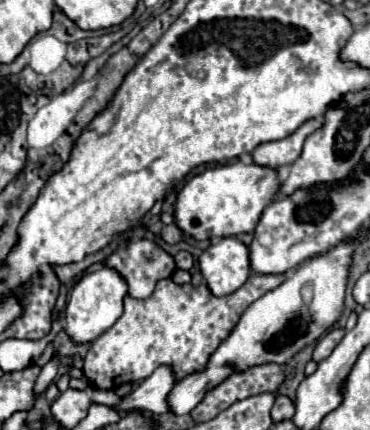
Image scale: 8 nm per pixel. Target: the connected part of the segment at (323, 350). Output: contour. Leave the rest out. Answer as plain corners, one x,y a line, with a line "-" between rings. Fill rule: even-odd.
341,327
341,329
331,329
319,343
317,343
317,347
315,347
315,351
313,351
313,361
323,361
325,357
329,357
331,355
331,351
335,349
335,345
343,339
343,335
345,335
345,327

